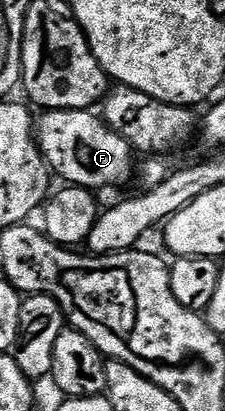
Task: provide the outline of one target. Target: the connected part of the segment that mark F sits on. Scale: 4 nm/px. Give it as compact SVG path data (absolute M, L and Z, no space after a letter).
M52 109L41 114L36 121L36 140L42 151L42 158L55 174L63 177L63 182L70 185L79 185L81 189L99 191L109 185L122 185L130 176L135 176L136 161L134 165L135 150L122 138L119 133L114 133L106 126L97 112L84 109Z

